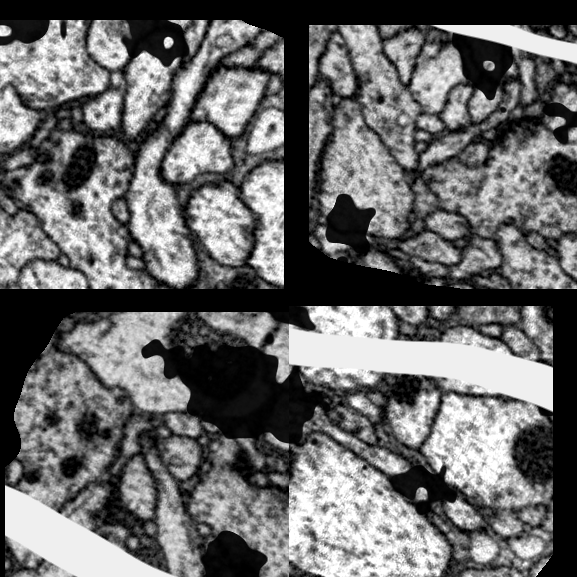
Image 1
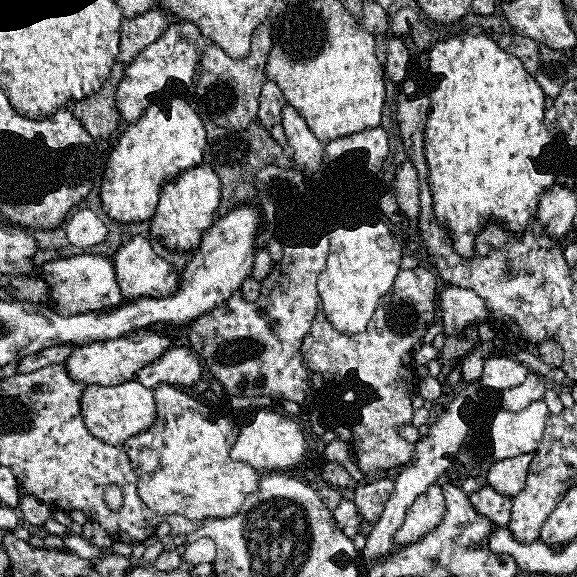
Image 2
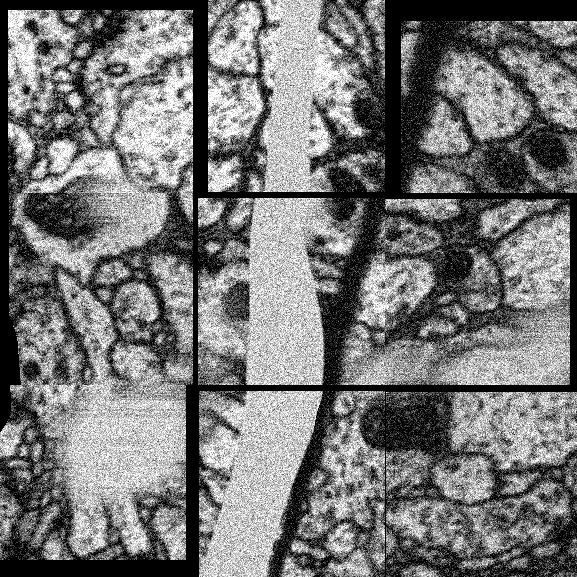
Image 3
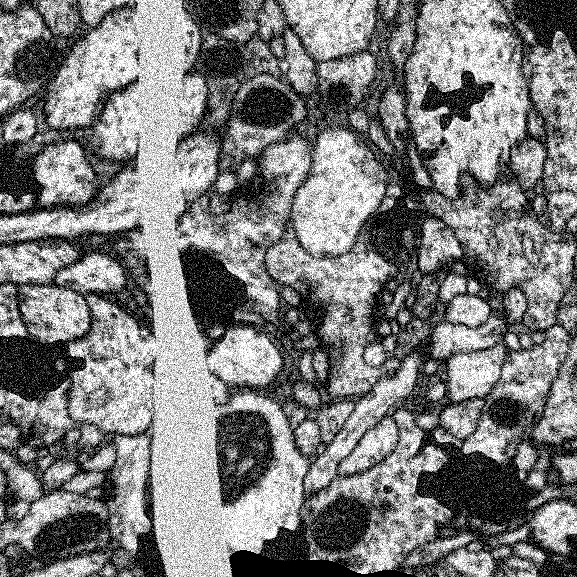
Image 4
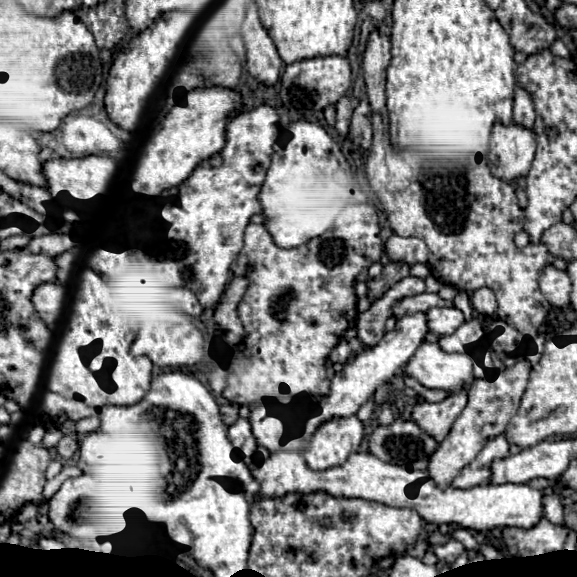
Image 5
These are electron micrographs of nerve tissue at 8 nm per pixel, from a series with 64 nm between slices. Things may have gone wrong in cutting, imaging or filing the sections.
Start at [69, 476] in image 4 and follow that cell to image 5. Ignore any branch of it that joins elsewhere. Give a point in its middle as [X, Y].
[67, 448]

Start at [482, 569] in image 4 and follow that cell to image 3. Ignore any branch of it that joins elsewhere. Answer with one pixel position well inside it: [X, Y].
[1, 437]

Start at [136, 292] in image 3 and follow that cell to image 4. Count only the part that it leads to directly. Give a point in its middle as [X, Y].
[331, 420]

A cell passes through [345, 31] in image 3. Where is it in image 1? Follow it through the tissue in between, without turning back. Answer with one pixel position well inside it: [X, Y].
[192, 37]

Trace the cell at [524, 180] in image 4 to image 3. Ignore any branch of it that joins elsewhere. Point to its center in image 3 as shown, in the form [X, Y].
[468, 479]

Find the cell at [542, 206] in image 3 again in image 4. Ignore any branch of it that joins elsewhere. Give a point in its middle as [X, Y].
[301, 74]

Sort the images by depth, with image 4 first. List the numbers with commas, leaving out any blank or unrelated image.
4, 2, 1, 5, 3

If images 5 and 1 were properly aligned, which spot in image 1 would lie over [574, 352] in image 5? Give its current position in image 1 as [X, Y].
[390, 206]

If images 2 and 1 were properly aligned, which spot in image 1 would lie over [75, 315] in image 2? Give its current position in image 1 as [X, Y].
[214, 66]

